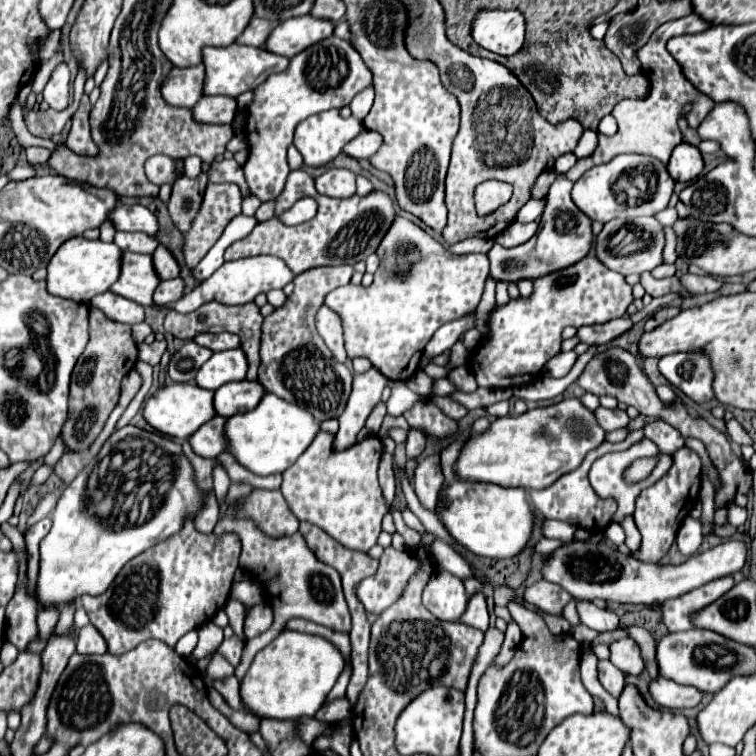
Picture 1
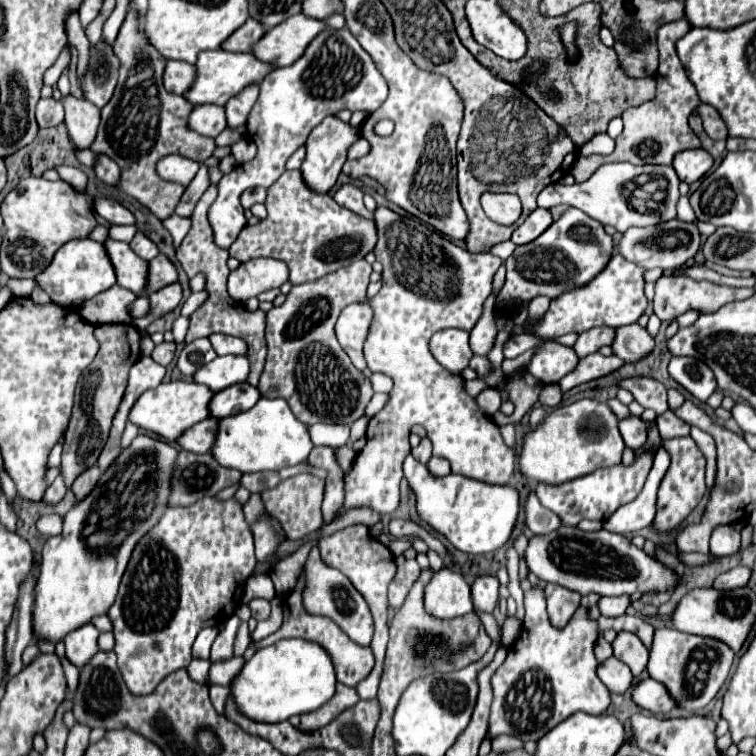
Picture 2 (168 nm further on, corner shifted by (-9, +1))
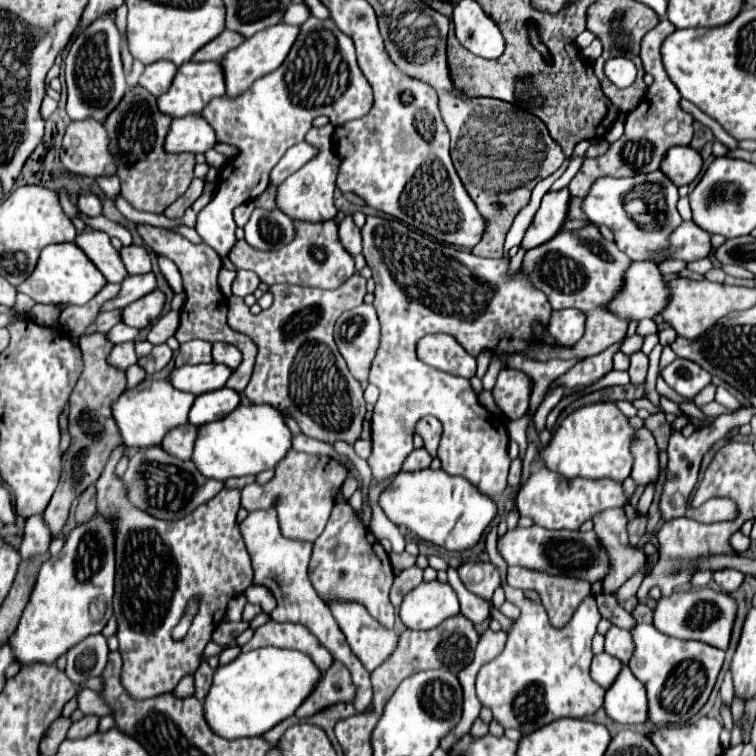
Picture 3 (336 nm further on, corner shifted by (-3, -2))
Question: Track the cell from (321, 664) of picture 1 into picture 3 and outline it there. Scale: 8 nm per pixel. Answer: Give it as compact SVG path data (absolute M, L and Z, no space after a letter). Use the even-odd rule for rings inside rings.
M277 647L241 653L235 661L215 669L211 689L203 703L205 721L223 739L259 737L285 717L291 717L319 679L321 671L305 653Z

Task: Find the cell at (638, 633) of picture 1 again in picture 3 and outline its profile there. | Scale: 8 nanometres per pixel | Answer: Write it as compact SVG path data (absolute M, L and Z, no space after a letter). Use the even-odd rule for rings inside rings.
M605 593L603 595L597 595L597 605L599 605L601 615L605 619L609 619L613 625L623 627L623 629L629 629L629 631L631 631L631 627L635 627L635 619L631 617L631 613L627 613L619 605L619 601L613 597L613 593L609 593L609 595L605 595Z

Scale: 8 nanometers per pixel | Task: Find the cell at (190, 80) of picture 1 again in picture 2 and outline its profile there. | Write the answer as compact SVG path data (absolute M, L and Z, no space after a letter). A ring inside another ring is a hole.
M169 60L163 82L171 94L183 96L195 82L195 66L187 64L187 62L179 62L179 60Z

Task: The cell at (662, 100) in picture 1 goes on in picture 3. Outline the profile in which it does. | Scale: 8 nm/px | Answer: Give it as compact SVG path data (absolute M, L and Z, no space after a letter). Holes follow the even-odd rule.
M665 19L661 21L653 31L649 31L645 37L643 37L643 43L641 43L641 61L643 61L643 69L645 73L651 73L655 77L653 85L647 89L647 99L649 101L641 101L629 115L627 115L627 123L625 123L625 133L609 145L607 153L597 157L597 159L585 159L583 167L579 169L579 173L573 177L573 181L569 183L569 191L573 197L587 197L591 185L599 179L599 177L633 177L633 175L639 175L639 173L651 173L651 171L657 171L659 169L659 163L661 159L665 157L667 149L669 147L675 147L675 145L689 145L691 141L691 125L693 125L693 117L689 113L685 113L681 107L679 107L679 91L671 85L671 79L667 77L665 73L665 67L663 67L663 61L661 61L661 43L667 35L671 35L675 31L675 27ZM671 119L677 119L679 123L679 131L673 133L673 135L667 135L665 133L665 123L671 121Z

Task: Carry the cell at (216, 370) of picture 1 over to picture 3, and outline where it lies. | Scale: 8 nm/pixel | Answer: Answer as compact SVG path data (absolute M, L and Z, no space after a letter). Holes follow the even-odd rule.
M219 363L185 365L185 367L175 367L169 373L169 381L179 391L201 395L201 393L209 393L225 387L229 375L231 375L231 369Z

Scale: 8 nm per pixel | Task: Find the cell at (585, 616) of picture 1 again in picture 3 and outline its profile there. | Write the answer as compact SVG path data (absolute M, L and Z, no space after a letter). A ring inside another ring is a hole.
M637 571L633 577L629 577L629 579L619 587L619 591L617 591L617 599L621 601L621 599L629 599L629 597L633 597L633 595L637 593L637 589L639 589L643 577L645 577L643 571Z

